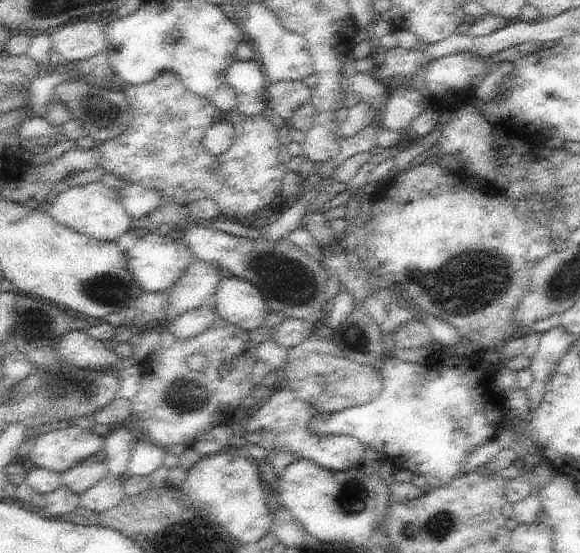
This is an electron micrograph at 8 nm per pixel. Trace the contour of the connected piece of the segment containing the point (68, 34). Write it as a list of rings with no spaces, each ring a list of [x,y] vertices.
[[[74,20],[50,31],[53,50],[69,62],[80,62],[106,51],[106,27],[95,21]]]

